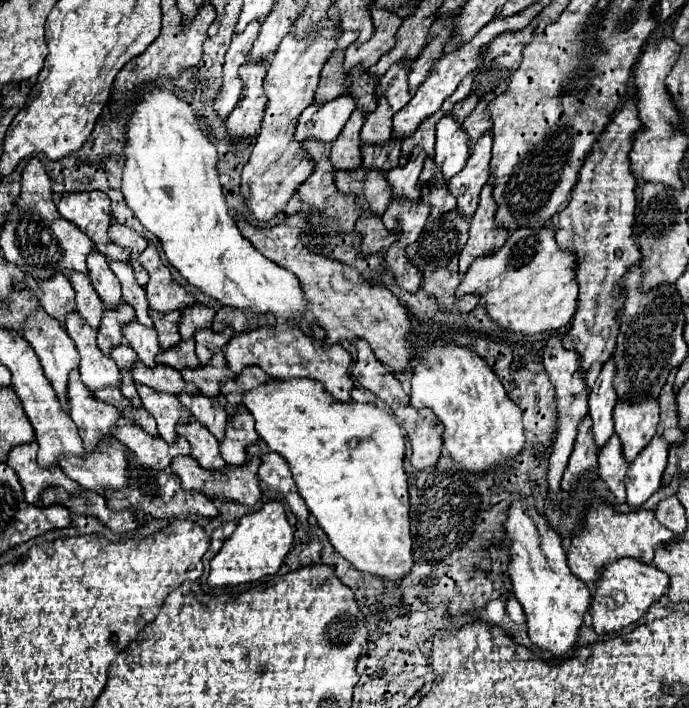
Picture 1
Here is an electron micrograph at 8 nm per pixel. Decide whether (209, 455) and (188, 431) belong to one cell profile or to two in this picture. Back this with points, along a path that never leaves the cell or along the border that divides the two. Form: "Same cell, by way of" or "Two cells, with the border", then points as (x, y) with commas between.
Same cell, by way of (197, 443)

